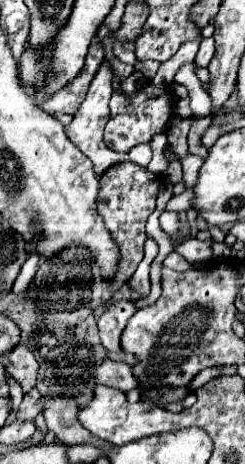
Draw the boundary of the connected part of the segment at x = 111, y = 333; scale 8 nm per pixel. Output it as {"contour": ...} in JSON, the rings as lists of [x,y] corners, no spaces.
{"contour":[[[116,301],[112,303],[104,315],[98,319],[100,339],[102,345],[112,353],[122,353],[120,349],[120,333],[124,331],[124,325],[130,321],[130,317],[136,313],[134,301]]]}

